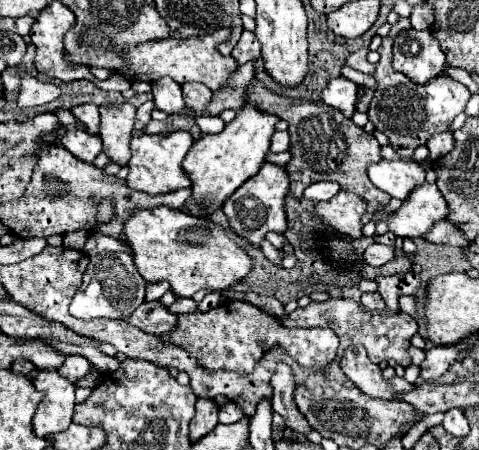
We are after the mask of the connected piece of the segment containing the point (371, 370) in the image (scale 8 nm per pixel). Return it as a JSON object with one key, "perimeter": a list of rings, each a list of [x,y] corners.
{"perimeter":[[[352,346],[344,352],[342,370],[364,394],[372,398],[396,400],[396,396],[410,392],[410,388],[414,388],[414,384],[398,376],[394,376],[392,380],[384,380],[380,366],[368,358],[364,346]]]}

